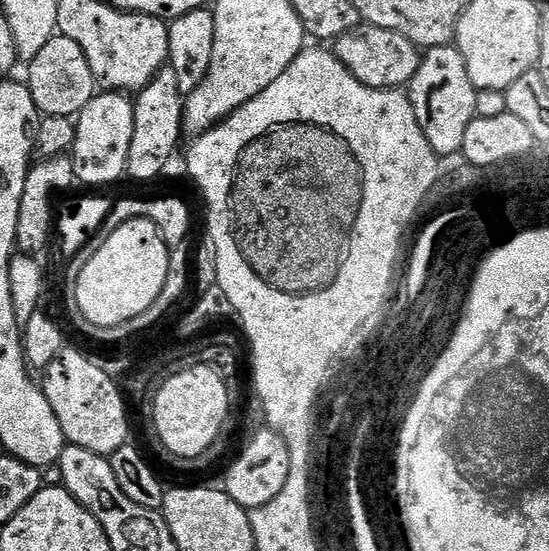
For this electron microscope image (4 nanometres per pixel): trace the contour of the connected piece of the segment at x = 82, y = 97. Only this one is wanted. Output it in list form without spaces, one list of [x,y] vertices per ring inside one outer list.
[[[63,36],[49,37],[46,48],[42,48],[42,52],[38,52],[38,56],[34,56],[34,60],[27,63],[26,70],[28,70],[28,78],[26,77],[28,91],[37,111],[44,116],[72,118],[80,114],[82,108],[86,108],[86,104],[90,104],[90,100],[98,93],[94,72],[90,72],[90,63],[86,60],[86,52],[82,52],[82,48],[78,44],[74,44],[74,40]]]

